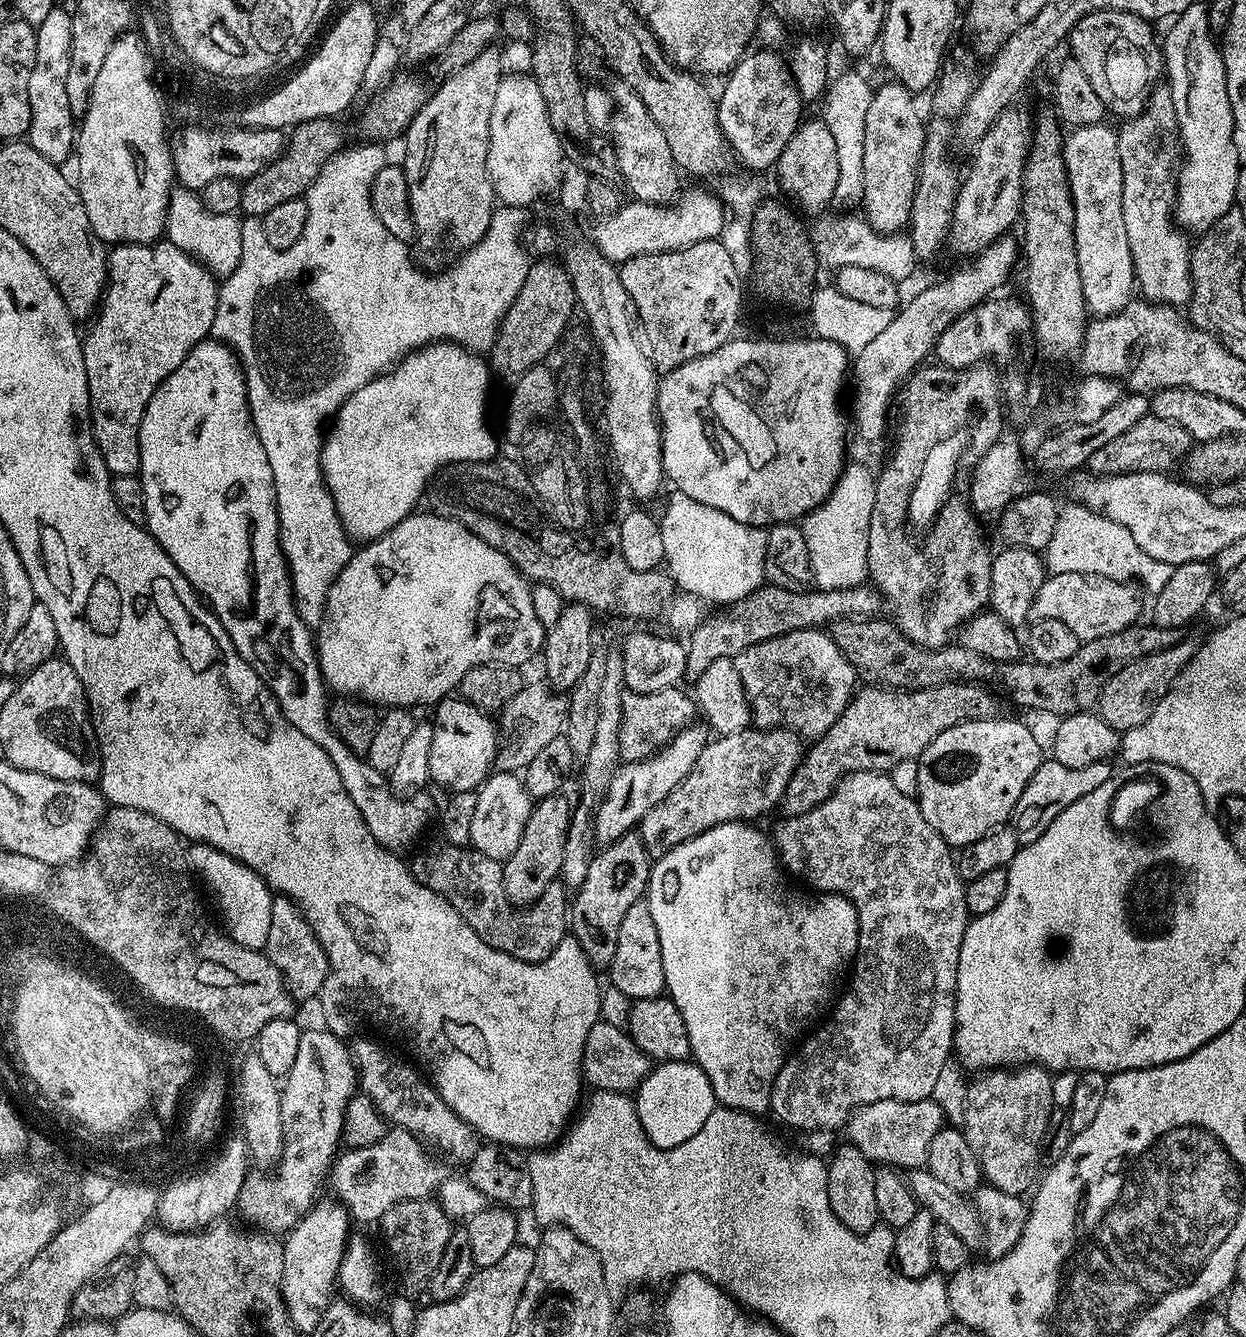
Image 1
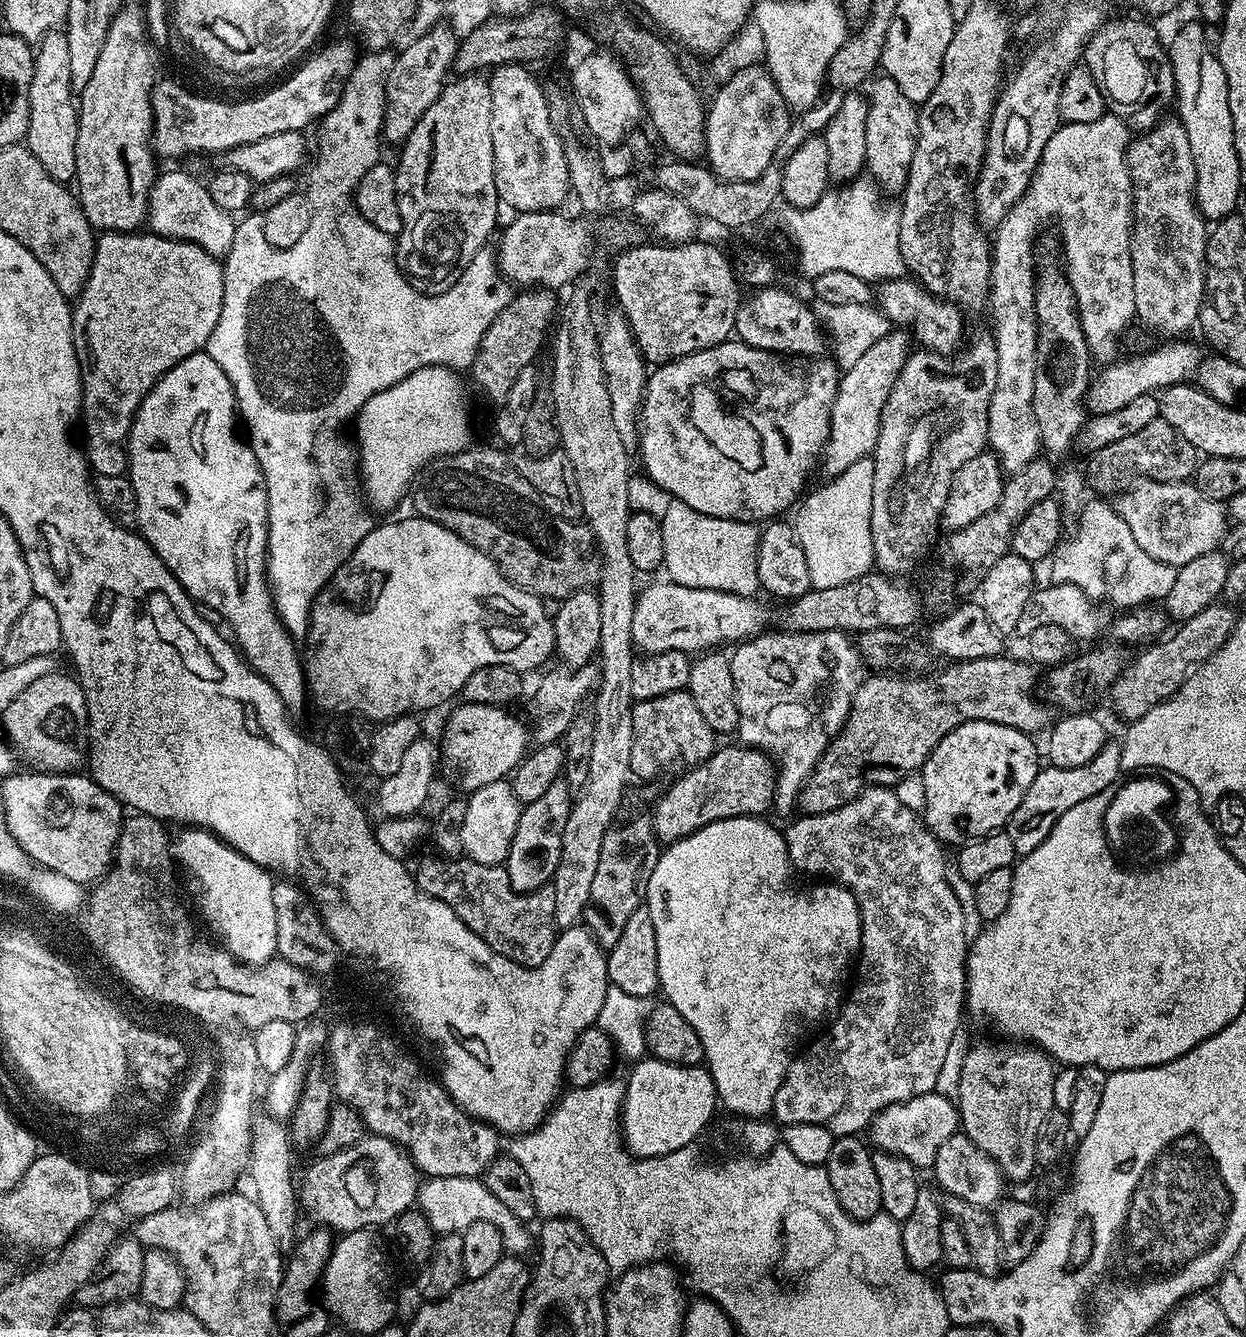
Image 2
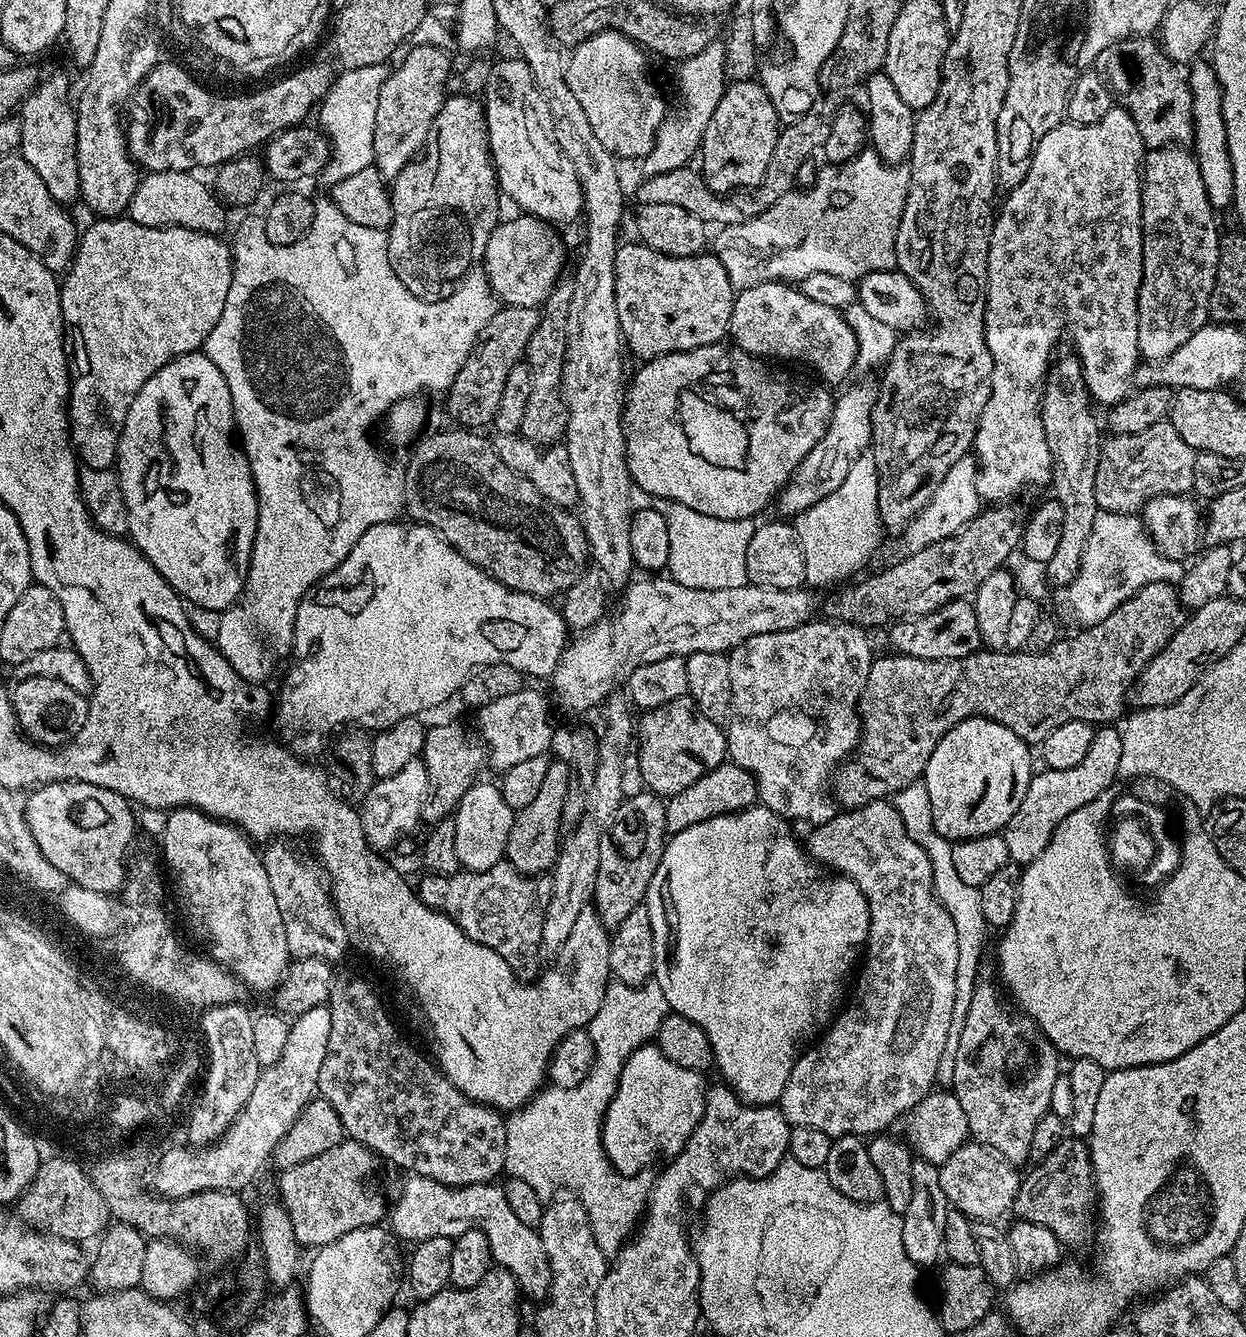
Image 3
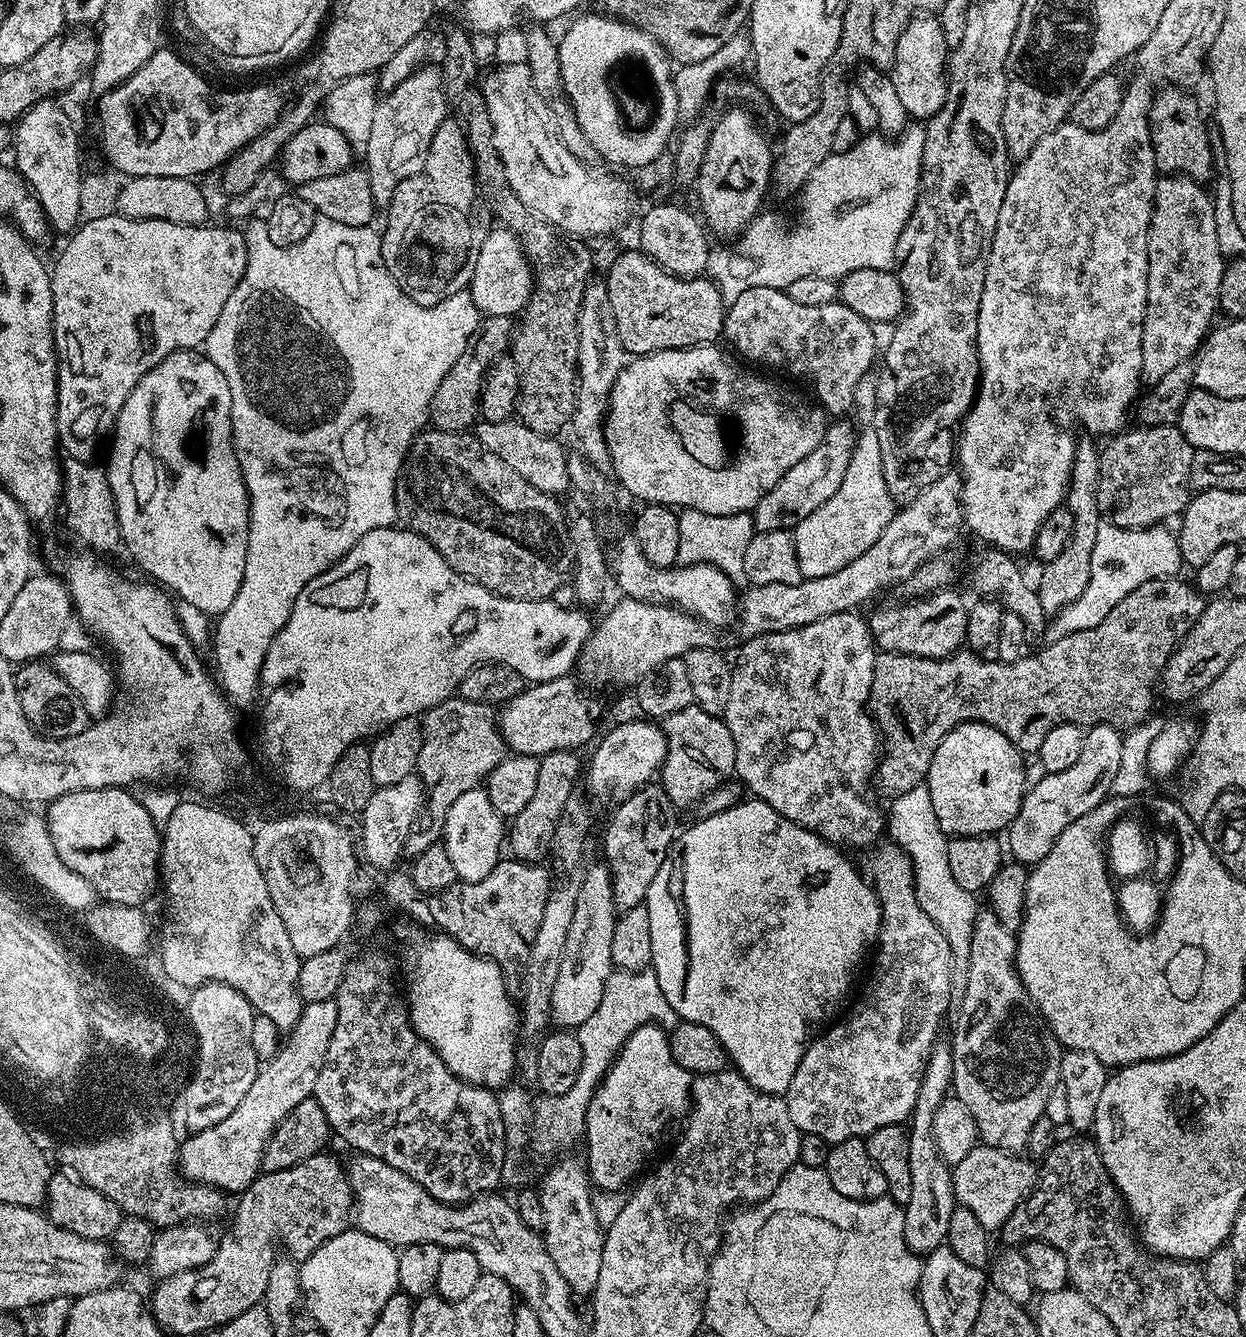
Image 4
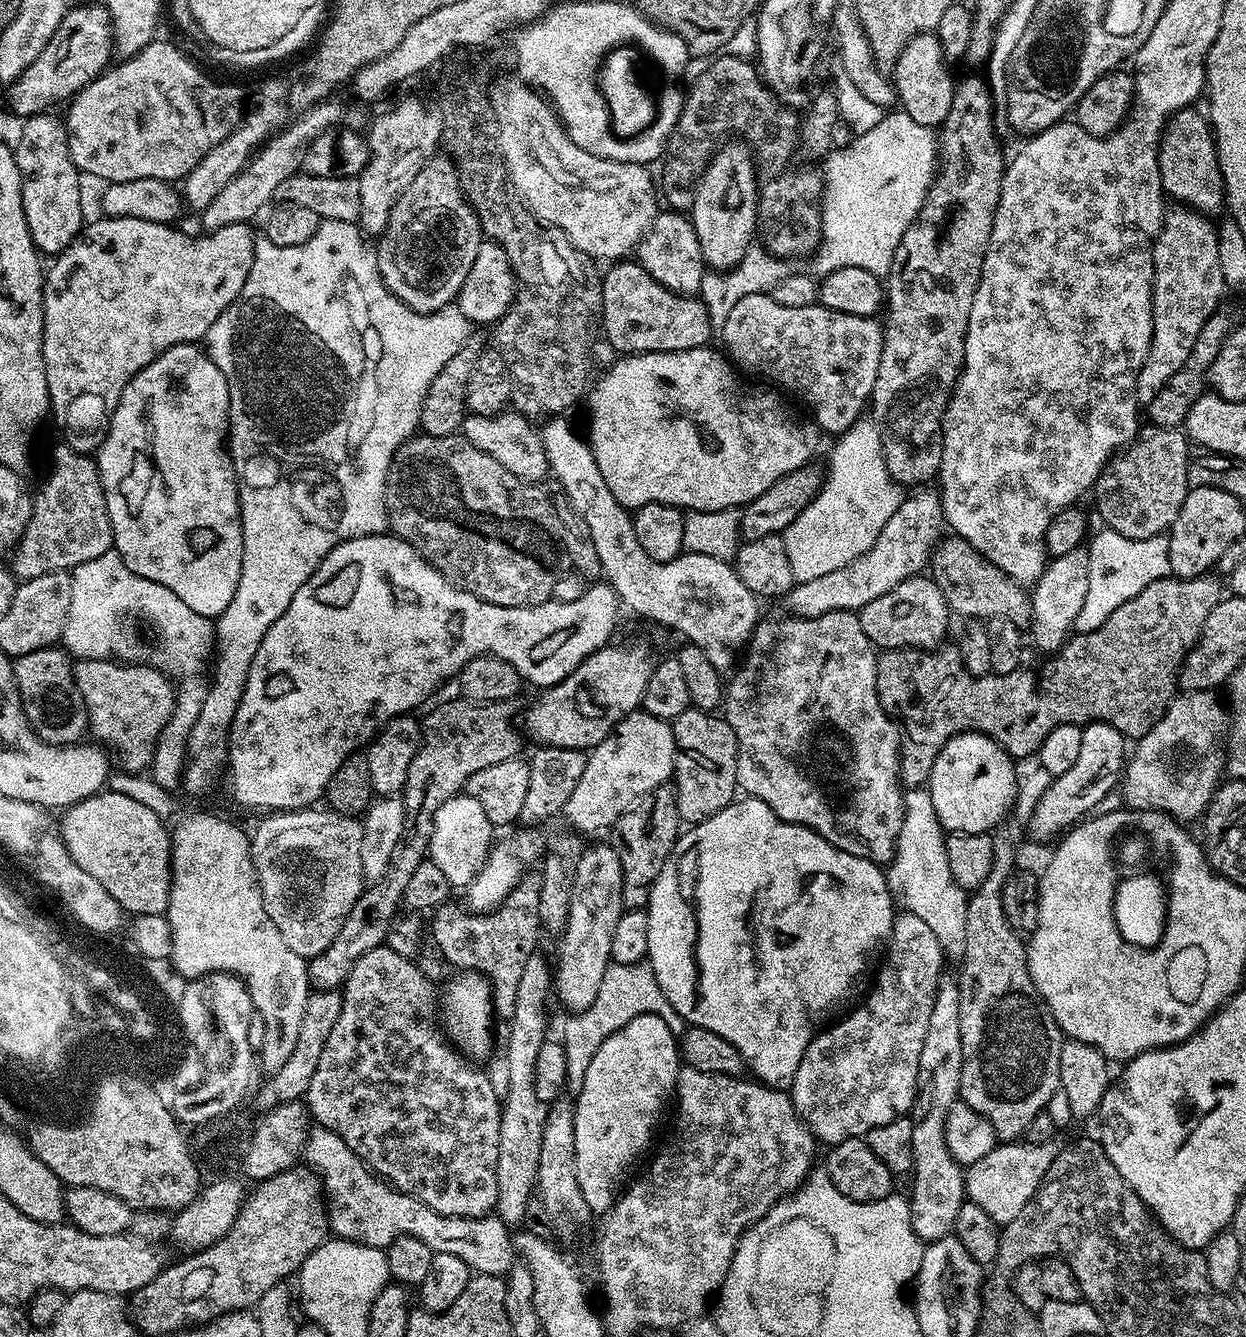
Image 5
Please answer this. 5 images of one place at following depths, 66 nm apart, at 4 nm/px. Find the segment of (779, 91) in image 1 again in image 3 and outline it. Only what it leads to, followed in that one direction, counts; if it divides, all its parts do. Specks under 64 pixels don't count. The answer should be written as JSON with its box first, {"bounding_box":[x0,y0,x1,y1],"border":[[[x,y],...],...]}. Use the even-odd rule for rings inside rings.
{"bounding_box":[699,80,781,194],"border":[[[758,80],[731,81],[706,126],[699,146],[699,167],[708,189],[717,194],[727,194],[733,190],[751,190],[760,185],[770,162],[770,154],[774,154],[774,146],[778,146],[781,127],[779,112]]]}

